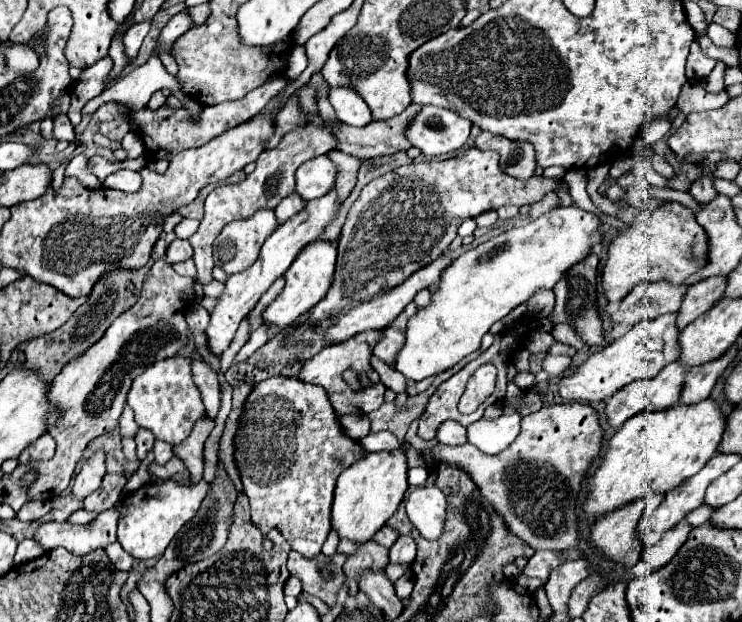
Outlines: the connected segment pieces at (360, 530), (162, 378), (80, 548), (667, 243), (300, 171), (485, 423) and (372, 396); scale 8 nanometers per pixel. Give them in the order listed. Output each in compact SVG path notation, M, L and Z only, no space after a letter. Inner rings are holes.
M404 449L368 453L364 459L344 469L338 477L332 503L332 529L338 533L338 537L354 543L366 543L372 539L372 535L384 527L386 519L394 515L404 491L408 489L406 471Z
M174 355L148 367L134 379L128 391L128 405L134 409L134 419L142 429L150 429L160 441L180 445L192 433L196 421L206 415L200 389L192 381L192 359Z
M108 509L88 525L70 525L70 523L44 523L36 533L36 541L46 549L52 551L56 547L64 547L74 555L86 555L96 549L104 549L116 541L116 527L118 527L118 513Z
M664 203L654 211L642 209L638 221L628 231L620 233L608 249L608 261L602 271L602 285L608 301L624 299L638 283L654 283L662 279L670 283L686 281L690 275L706 267L708 247L706 231L682 203Z
M314 157L296 169L296 193L304 199L324 195L336 181L336 167L328 157Z
M504 413L498 419L480 419L467 427L467 441L488 455L496 455L506 449L520 431L520 413Z
M374 329L374 331L362 331L338 345L330 345L326 349L322 349L318 355L314 355L310 361L304 363L302 371L296 375L298 379L306 381L306 383L314 383L314 385L322 385L326 391L328 391L328 397L330 397L330 403L336 411L336 415L342 415L342 413L354 413L354 411L362 411L362 413L370 413L374 409L378 409L384 401L384 391L386 391L386 385L382 381L378 383L370 383L370 387L360 387L358 391L352 391L350 385L344 381L342 373L346 369L352 369L356 371L358 379L360 377L368 377L368 371L372 369L370 365L370 357L372 357L372 349L376 347L376 343L382 339L382 333L384 329Z

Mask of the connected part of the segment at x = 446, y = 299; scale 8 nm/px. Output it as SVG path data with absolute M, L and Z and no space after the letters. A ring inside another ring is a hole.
M578 205L570 207L556 207L544 215L540 215L536 221L508 229L500 233L498 237L492 237L490 241L468 249L462 253L444 273L438 283L438 291L432 293L432 303L426 309L418 309L418 313L408 321L406 329L406 343L396 359L396 371L400 371L410 381L420 381L430 375L442 373L462 361L466 355L474 353L480 347L482 337L488 333L488 329L506 317L510 311L514 311L518 305L528 303L528 299L538 293L540 289L552 289L560 277L580 261L584 261L590 255L590 249L600 245L604 235L600 231L602 219L596 213L584 211Z

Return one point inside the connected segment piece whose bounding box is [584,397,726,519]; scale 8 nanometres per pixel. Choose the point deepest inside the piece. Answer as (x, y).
(654, 451)

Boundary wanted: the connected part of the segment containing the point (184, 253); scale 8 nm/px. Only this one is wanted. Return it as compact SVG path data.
M174 239L174 241L168 245L164 259L166 259L166 263L174 265L174 263L178 263L178 261L190 259L192 255L194 255L194 251L192 251L192 247L190 247L188 241L184 241L184 239Z

